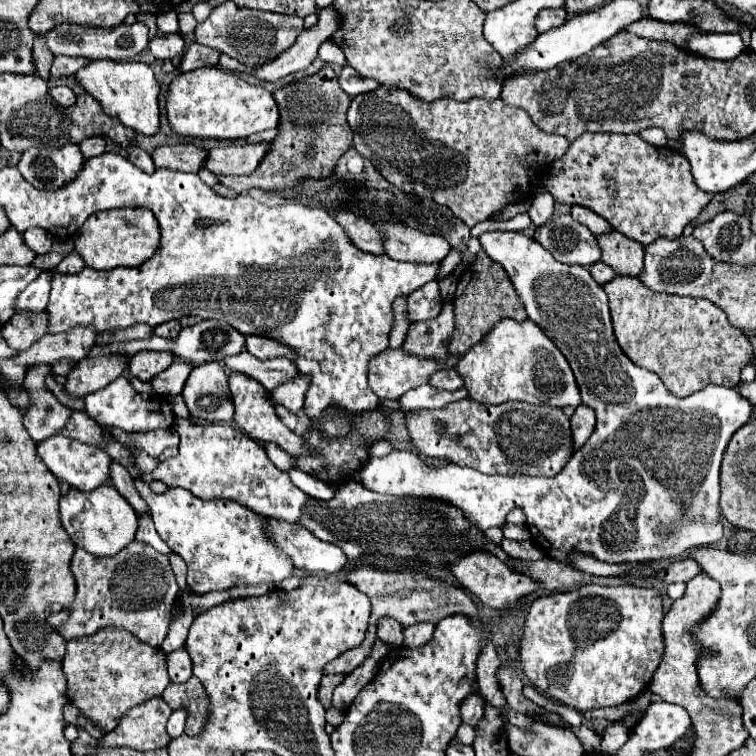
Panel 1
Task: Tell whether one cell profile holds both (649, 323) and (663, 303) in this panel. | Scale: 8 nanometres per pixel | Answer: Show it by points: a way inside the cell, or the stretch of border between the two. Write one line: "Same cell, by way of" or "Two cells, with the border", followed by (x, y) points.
Same cell, by way of (655, 320)

